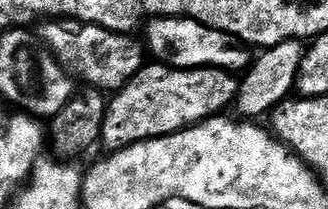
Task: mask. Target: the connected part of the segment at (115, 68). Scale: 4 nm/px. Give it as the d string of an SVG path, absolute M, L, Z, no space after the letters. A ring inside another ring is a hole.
M55 18L42 21L41 38L66 63L72 64L85 76L90 86L106 92L121 90L147 65L141 42L129 32L109 30L100 22L83 22L80 18ZM74 62L74 63L73 63Z

